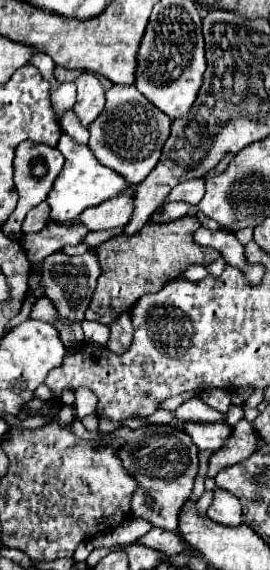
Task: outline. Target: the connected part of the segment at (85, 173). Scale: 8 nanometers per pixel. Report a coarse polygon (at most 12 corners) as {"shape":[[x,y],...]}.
{"shape":[[62,133],[66,163],[48,195],[52,221],[120,195],[128,183]]}

